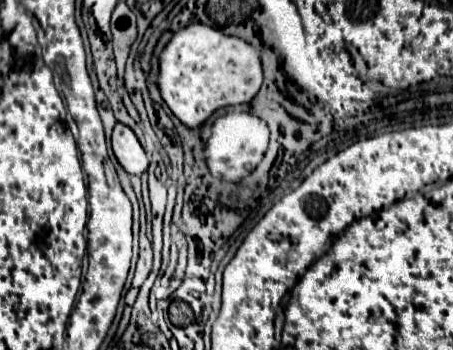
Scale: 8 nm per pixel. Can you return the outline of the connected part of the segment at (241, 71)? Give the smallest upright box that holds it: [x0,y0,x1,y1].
[157,24,263,130]

